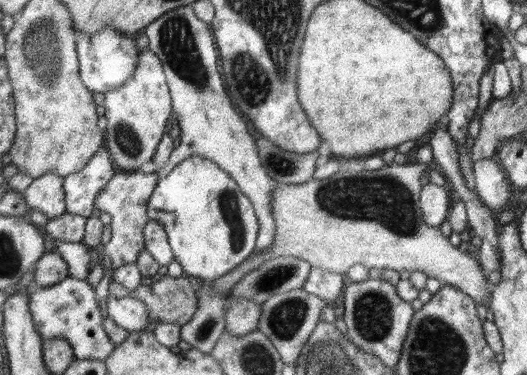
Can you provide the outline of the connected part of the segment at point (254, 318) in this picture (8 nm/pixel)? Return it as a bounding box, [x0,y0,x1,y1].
[225,297,262,336]

